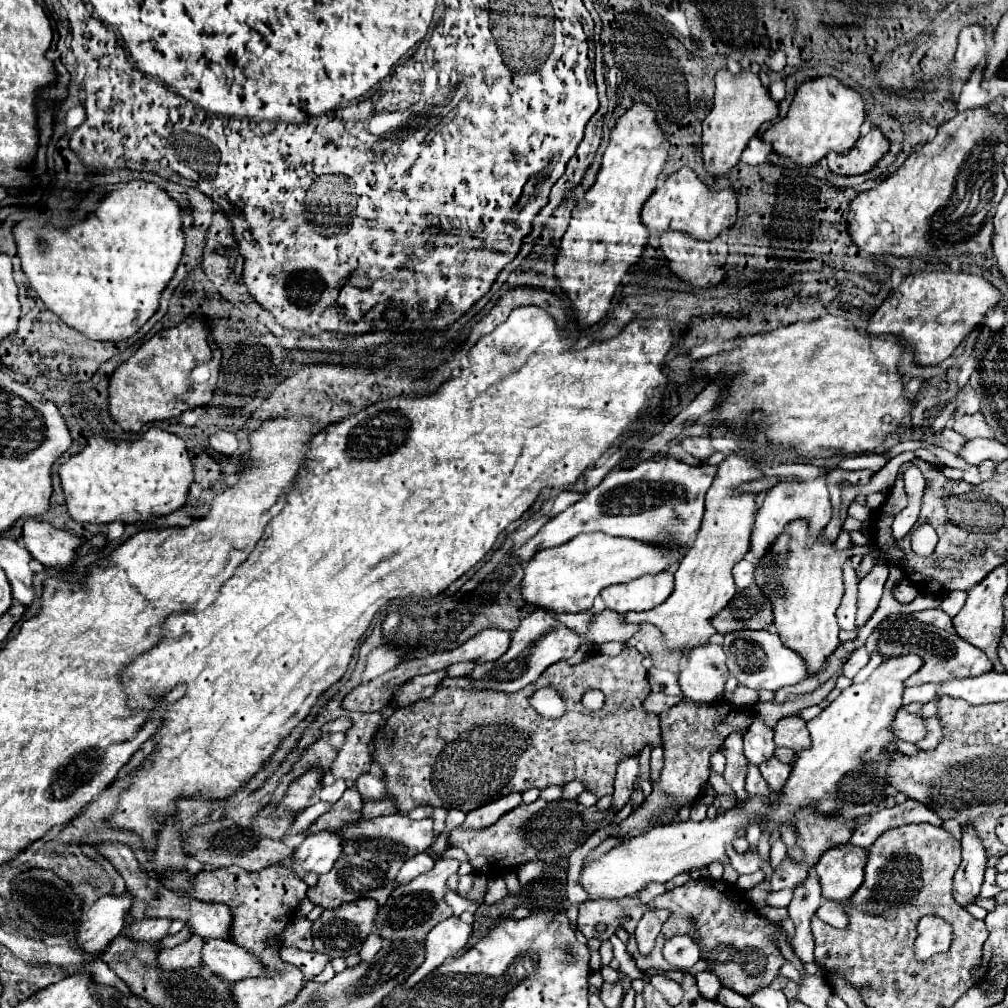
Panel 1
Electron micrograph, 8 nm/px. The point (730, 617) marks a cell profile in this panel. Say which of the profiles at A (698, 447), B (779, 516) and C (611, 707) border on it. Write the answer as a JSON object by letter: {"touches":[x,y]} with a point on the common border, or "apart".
{"A":"apart","B":"apart","C":"apart"}

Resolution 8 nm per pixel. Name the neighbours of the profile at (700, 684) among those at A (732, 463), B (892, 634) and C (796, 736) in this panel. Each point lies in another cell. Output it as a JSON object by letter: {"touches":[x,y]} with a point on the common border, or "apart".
{"A":{"touches":[696,646]},"B":"apart","C":"apart"}

